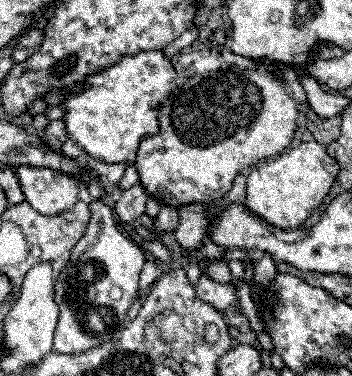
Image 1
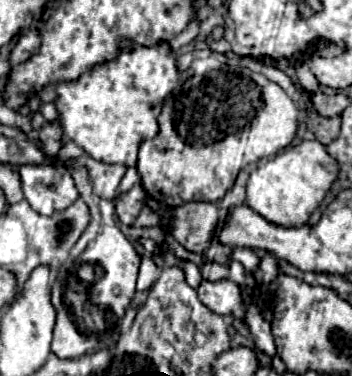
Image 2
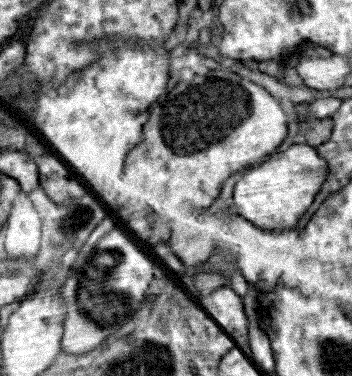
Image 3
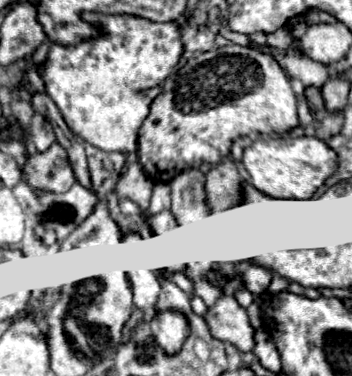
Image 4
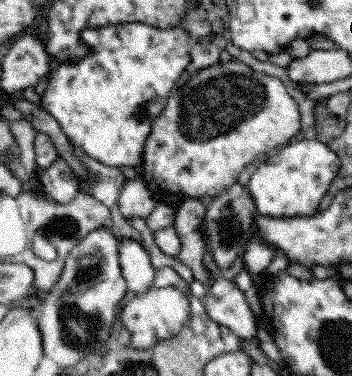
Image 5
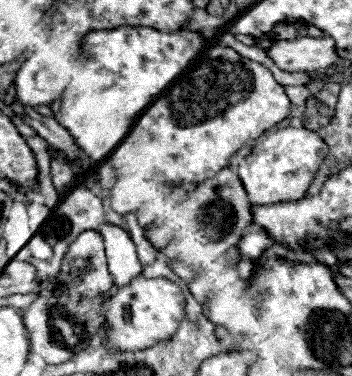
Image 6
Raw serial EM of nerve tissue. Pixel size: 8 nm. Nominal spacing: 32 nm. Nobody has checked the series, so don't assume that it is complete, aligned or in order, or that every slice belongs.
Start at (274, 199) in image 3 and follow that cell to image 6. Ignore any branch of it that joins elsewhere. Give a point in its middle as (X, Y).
(280, 169)

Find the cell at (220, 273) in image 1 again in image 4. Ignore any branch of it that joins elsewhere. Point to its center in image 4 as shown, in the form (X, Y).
(189, 202)

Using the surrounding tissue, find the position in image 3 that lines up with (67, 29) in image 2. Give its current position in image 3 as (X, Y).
(52, 38)

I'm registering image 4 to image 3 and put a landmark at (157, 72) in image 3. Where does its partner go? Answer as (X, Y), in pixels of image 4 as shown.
(168, 54)

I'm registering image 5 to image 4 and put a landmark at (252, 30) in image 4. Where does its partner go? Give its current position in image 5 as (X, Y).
(255, 49)

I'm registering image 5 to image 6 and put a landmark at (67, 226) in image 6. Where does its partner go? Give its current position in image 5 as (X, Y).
(73, 229)

